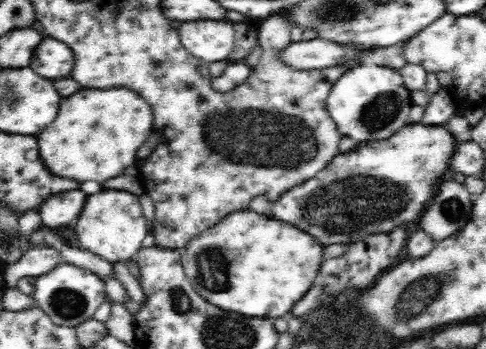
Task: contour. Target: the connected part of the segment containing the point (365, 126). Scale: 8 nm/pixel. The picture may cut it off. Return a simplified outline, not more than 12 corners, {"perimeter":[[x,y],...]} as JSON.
{"perimeter":[[350,69],[326,109],[356,142],[412,124],[396,69]]}

